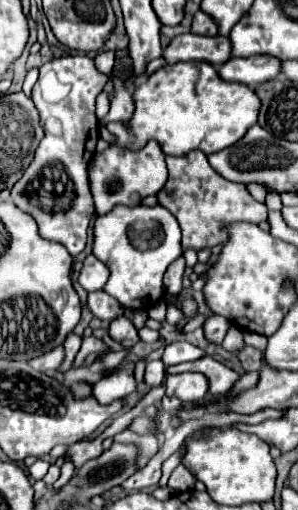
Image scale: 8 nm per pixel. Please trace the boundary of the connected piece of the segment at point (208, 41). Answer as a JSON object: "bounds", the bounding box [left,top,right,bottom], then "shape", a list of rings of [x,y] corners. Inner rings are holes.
{"bounds":[163,35,231,67],"shape":[[[177,35],[171,39],[169,47],[163,51],[167,63],[175,61],[209,61],[215,67],[221,67],[225,61],[231,59],[231,41],[229,37],[215,35]]]}

